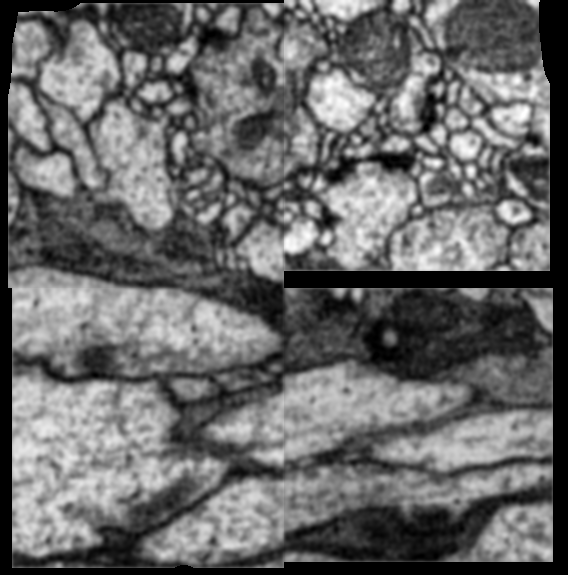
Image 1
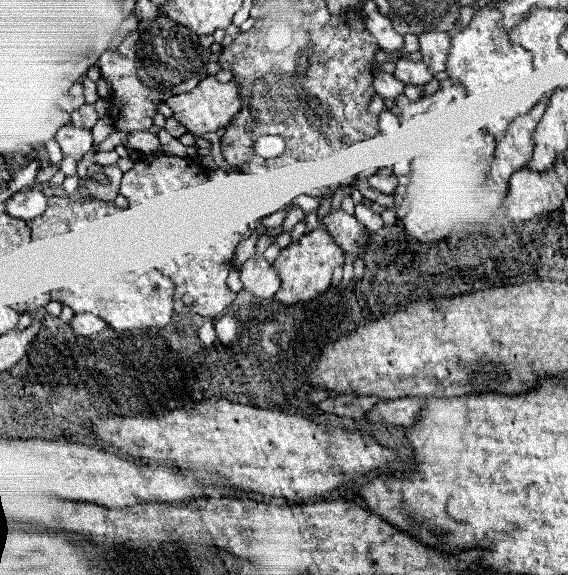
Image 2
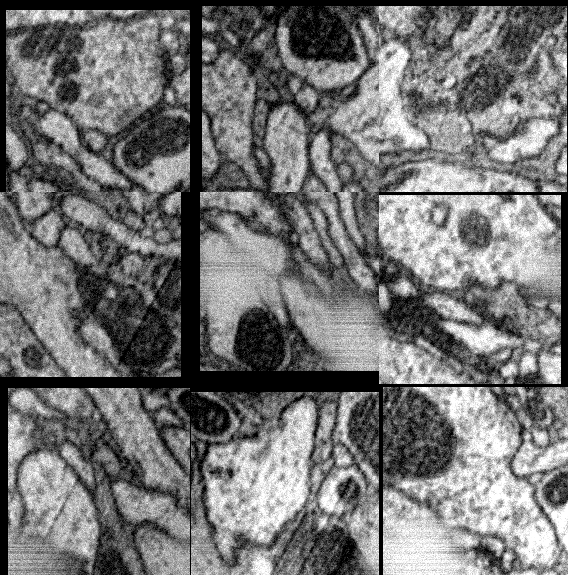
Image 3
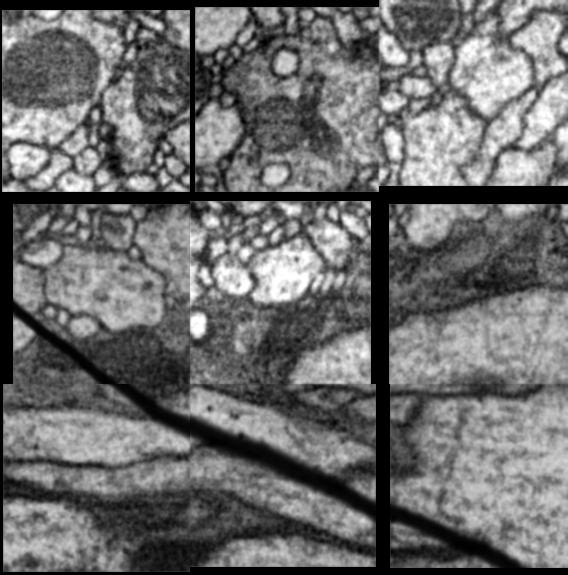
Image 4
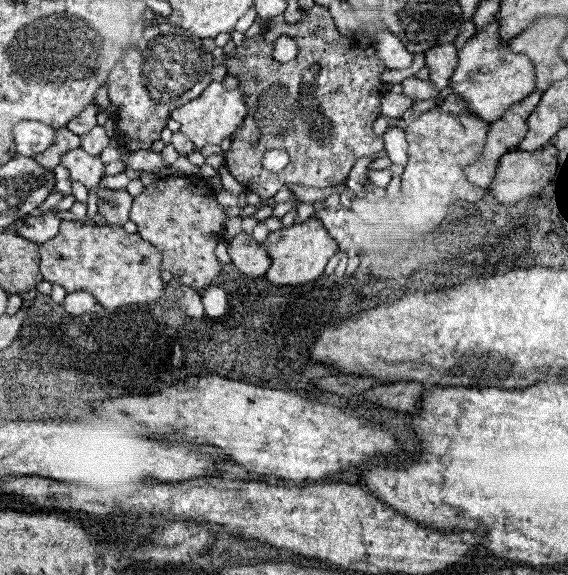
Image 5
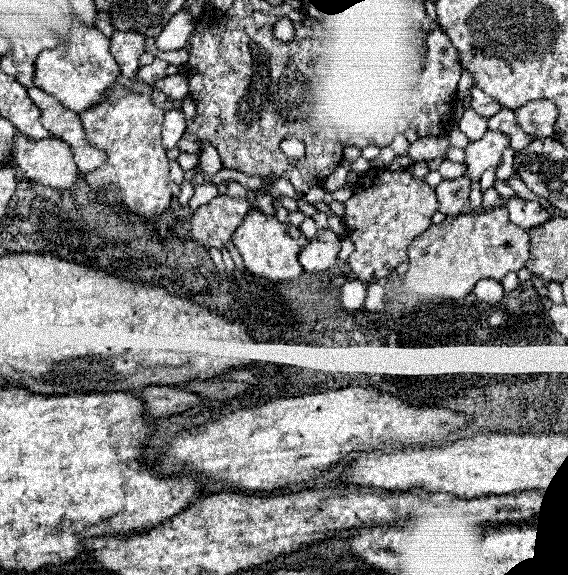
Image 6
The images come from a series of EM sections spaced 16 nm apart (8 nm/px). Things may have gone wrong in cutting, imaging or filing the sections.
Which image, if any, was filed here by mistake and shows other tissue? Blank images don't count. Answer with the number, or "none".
3

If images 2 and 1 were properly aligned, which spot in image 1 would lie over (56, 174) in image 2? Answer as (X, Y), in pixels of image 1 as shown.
(483, 181)

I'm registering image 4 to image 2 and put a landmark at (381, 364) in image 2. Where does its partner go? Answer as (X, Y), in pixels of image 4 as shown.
(354, 375)

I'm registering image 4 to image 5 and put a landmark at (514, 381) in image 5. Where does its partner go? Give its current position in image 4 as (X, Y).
(516, 387)

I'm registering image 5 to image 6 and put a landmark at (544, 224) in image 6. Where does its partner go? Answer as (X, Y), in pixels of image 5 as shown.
(24, 238)

